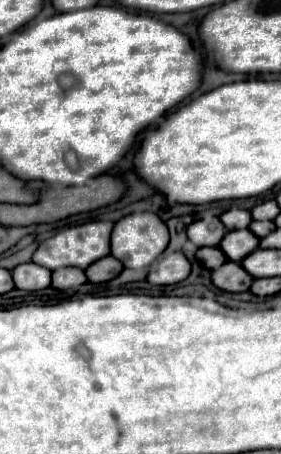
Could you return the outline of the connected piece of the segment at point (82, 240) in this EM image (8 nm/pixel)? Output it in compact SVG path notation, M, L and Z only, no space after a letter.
M90 221L90 223L84 223L84 225L76 225L76 227L66 227L66 229L58 231L54 237L42 241L40 247L36 249L32 261L50 269L50 271L60 269L60 267L70 267L70 265L48 265L48 263L72 263L72 267L86 269L90 263L110 255L112 227L114 227L112 221Z

